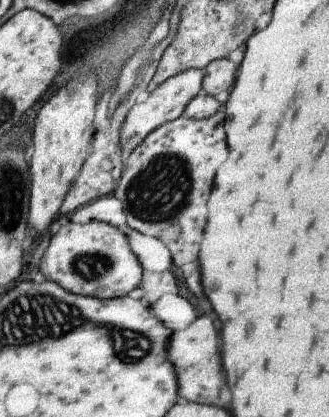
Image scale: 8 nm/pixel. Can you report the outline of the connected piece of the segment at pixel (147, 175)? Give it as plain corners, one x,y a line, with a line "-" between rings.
223,106
213,116
204,120
181,115
172,122
160,125
144,137
140,145
133,150
127,159
127,165
124,165
119,185
114,187
112,195
118,199
129,227
160,239
169,248
172,263
177,267
198,261
201,235
207,221
207,207
203,205
207,205
217,167
227,159
223,125

